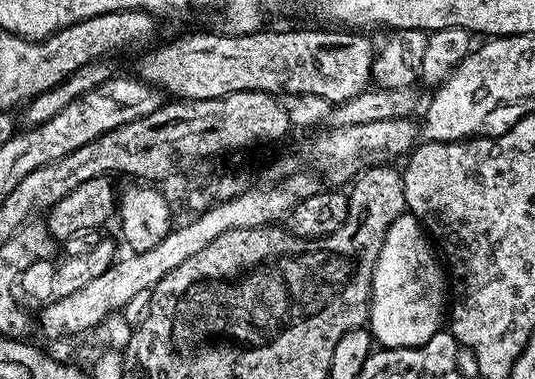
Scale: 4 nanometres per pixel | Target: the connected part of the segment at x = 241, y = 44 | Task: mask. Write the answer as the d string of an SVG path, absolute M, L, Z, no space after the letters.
M260 28L254 34L228 34L218 32L219 34L183 34L180 38L175 38L172 42L167 42L164 46L159 46L156 50L151 50L139 62L138 77L142 78L150 86L156 86L162 90L164 95L170 96L175 100L192 102L193 100L213 100L221 96L229 96L233 92L249 92L250 90L264 90L266 94L283 96L283 93L293 94L292 96L311 95L313 97L323 97L327 102L338 104L350 100L351 97L357 97L359 93L368 89L372 85L371 69L373 68L376 47L371 46L367 38L362 38L362 33L348 32L343 28L319 28L323 30L267 30Z

